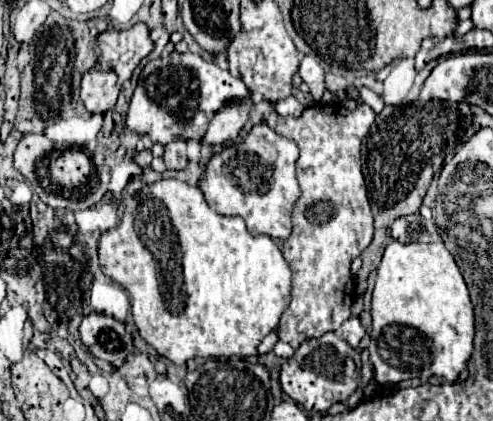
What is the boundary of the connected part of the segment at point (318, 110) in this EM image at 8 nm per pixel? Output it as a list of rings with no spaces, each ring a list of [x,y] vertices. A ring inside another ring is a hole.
[[[316,104],[308,106],[298,118],[272,112],[266,120],[270,128],[300,146],[296,178],[302,196],[294,206],[292,234],[282,246],[292,270],[292,302],[278,326],[280,340],[292,348],[326,332],[338,332],[342,322],[350,318],[354,300],[350,264],[372,242],[374,230],[360,166],[360,146],[374,124],[374,116],[374,110],[366,104],[356,110],[346,110],[342,104]]]

